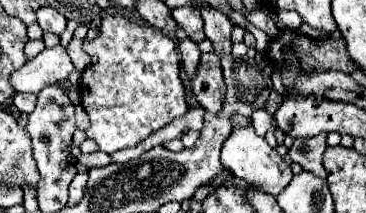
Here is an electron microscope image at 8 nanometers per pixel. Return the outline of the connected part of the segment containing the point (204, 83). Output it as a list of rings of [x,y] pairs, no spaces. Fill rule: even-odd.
[[[213,52],[201,54],[199,72],[191,80],[191,90],[207,112],[219,114],[223,104],[223,72],[219,56],[215,56]]]

